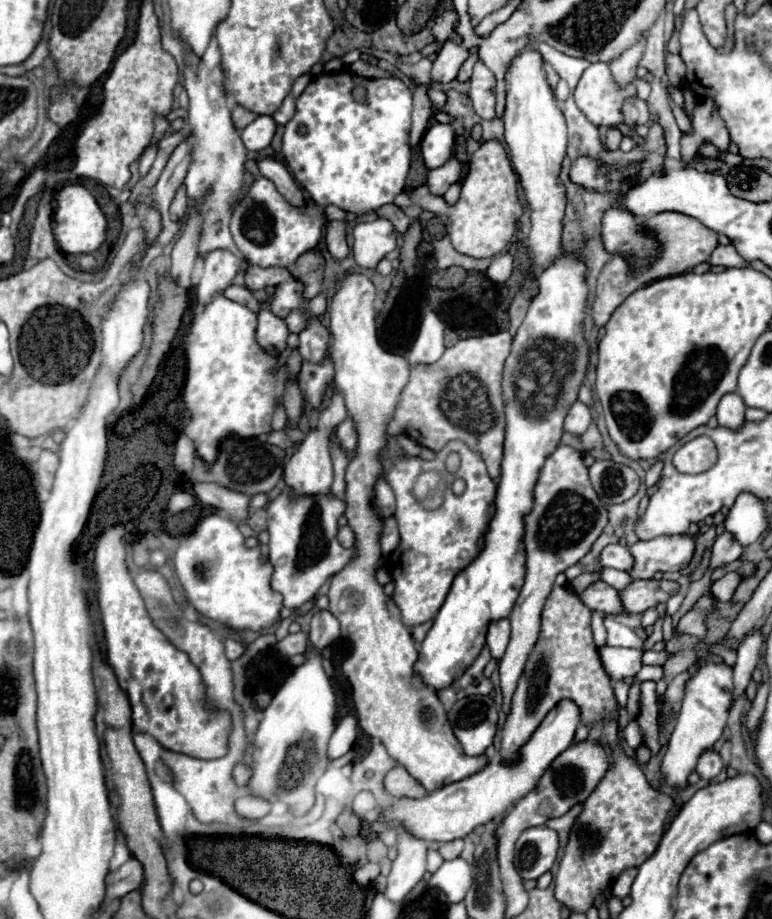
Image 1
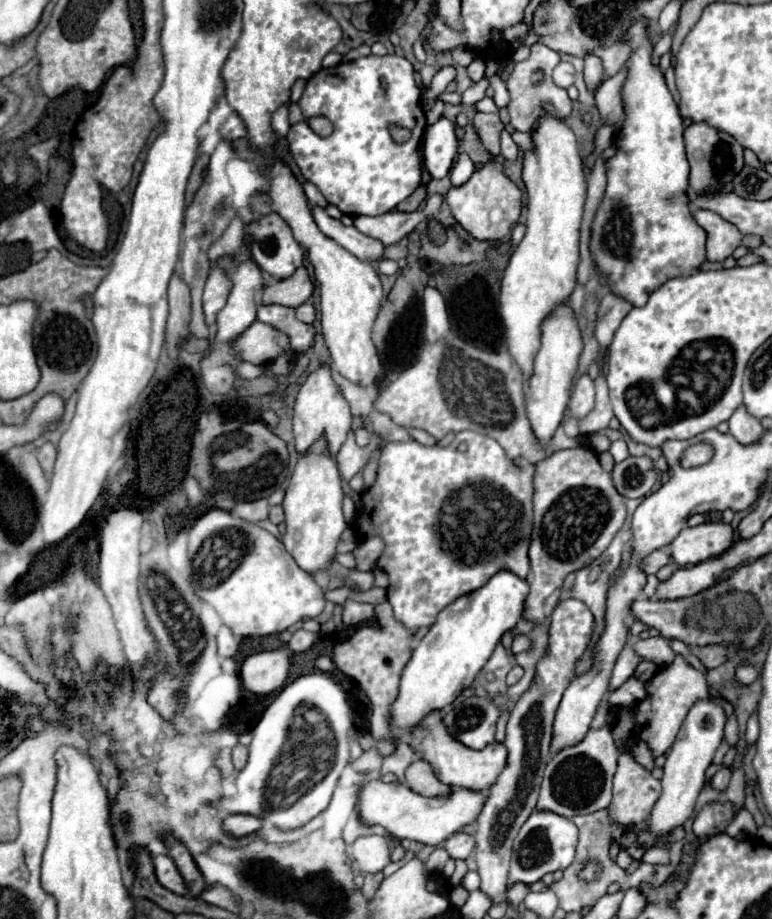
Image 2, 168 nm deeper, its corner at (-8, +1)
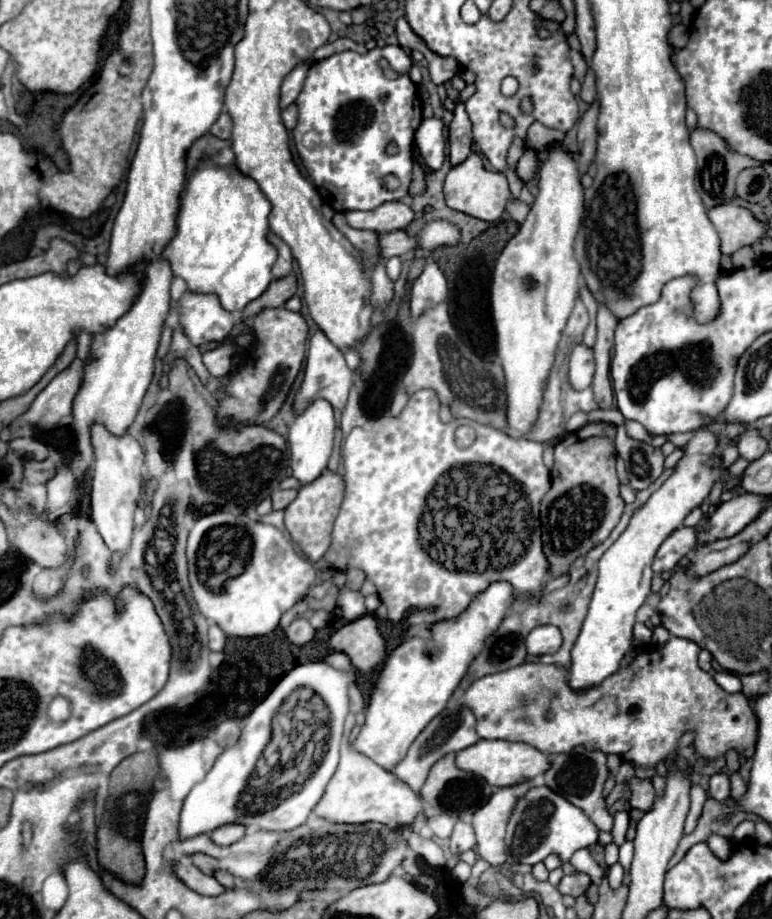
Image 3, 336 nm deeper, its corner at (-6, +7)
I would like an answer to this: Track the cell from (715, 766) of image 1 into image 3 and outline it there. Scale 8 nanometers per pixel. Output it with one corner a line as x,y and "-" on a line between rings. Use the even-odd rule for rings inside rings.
724,772
710,778
708,794
710,794
714,800
718,800
718,802
722,802
722,800
726,800
726,798
730,796
730,780
728,780
728,776
726,776

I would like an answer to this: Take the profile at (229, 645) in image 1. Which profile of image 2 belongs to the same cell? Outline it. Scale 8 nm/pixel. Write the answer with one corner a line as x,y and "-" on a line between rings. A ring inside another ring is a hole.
222,626
222,628
220,628
216,640
218,640
218,654
220,654
220,656
232,658
232,656
238,652
240,640
232,634
232,630
230,630
228,626

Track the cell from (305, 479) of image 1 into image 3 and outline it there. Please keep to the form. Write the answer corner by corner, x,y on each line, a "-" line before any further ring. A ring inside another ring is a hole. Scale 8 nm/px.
316,330
308,338
308,354
306,354
304,382
302,382
300,394
296,396
296,402
294,402
296,414
300,414
316,398
326,398
336,410
342,410
346,406
350,386
352,386
352,370
348,368
348,364
344,360
344,354
326,338
326,334
322,330

